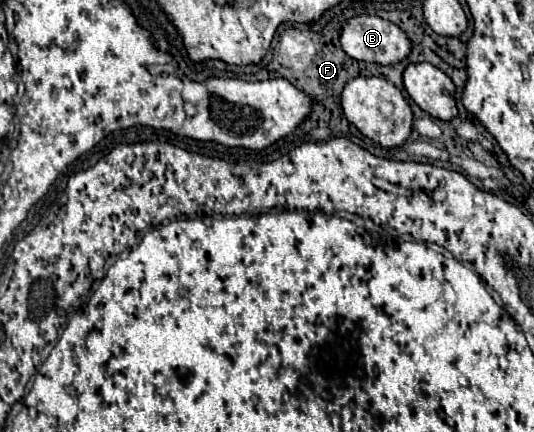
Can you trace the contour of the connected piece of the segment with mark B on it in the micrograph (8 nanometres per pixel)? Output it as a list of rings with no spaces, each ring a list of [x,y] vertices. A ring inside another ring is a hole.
[[[356,16],[356,18],[352,18],[344,26],[344,30],[340,34],[340,42],[342,42],[344,52],[350,58],[362,60],[362,62],[376,62],[382,66],[398,64],[398,62],[406,60],[412,52],[412,42],[406,36],[406,32],[400,30],[396,24],[392,24],[384,18],[378,18],[378,16]]]

